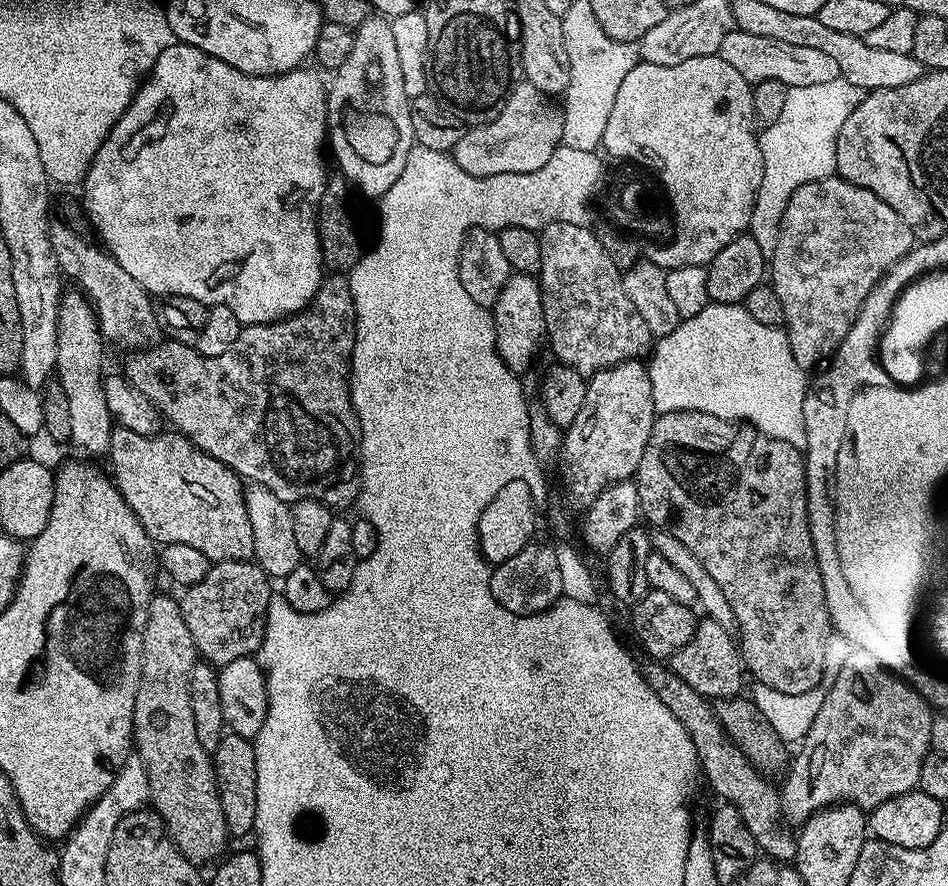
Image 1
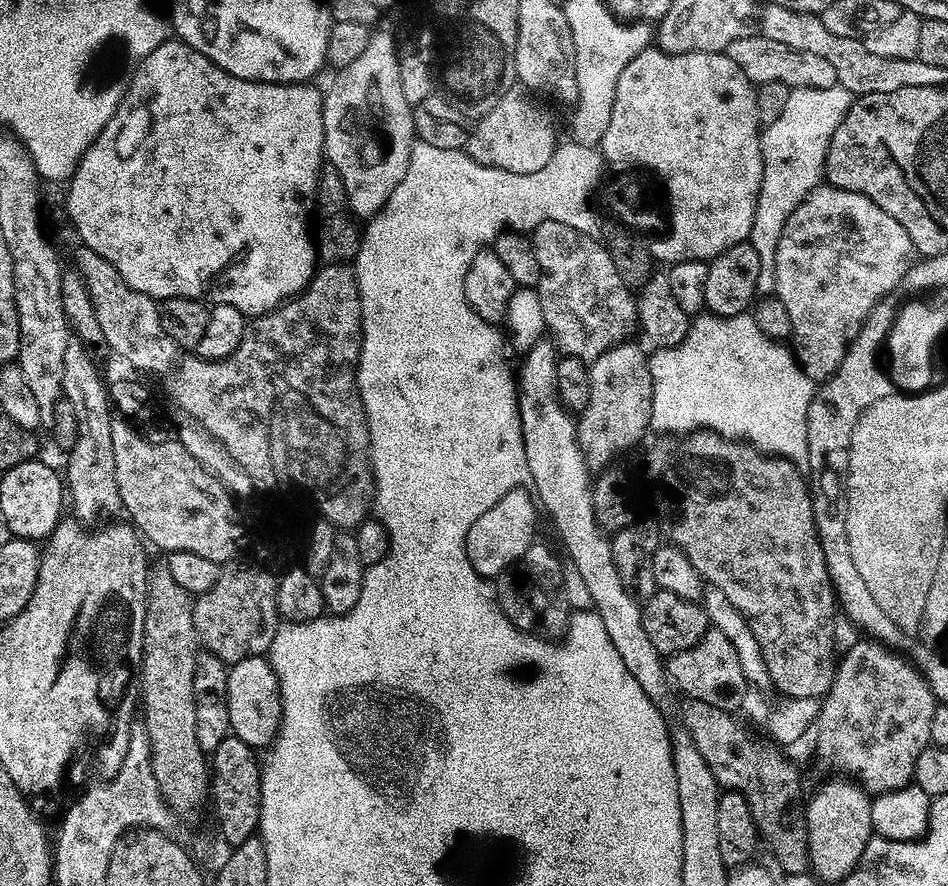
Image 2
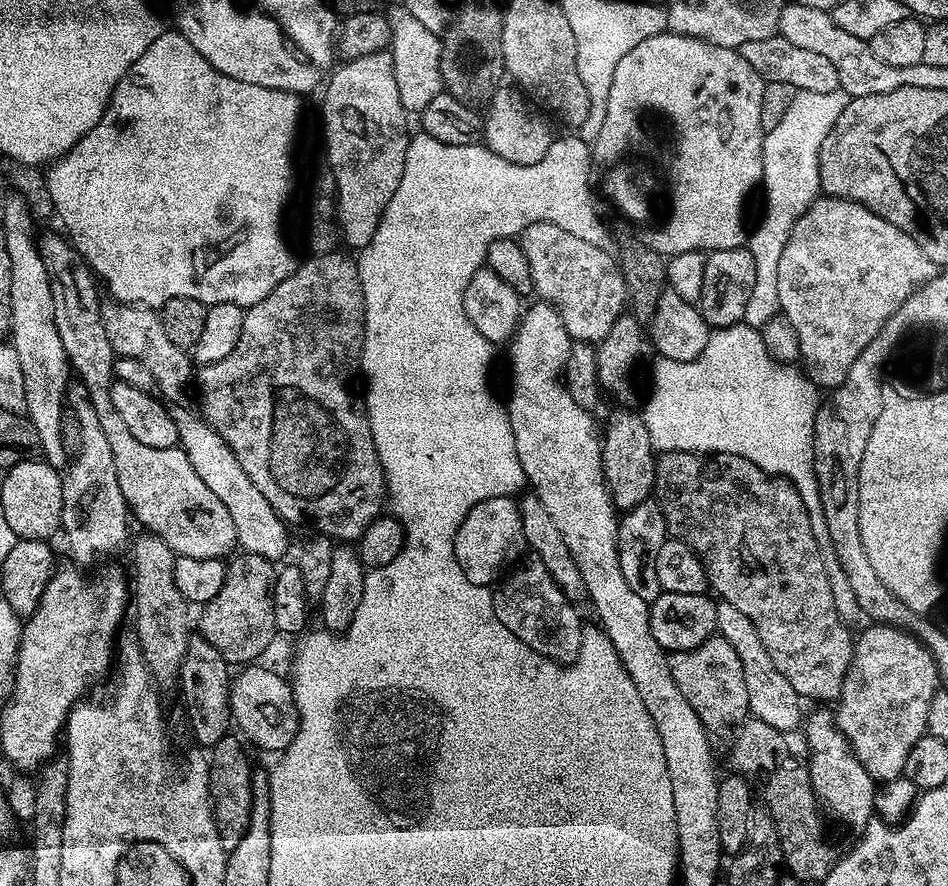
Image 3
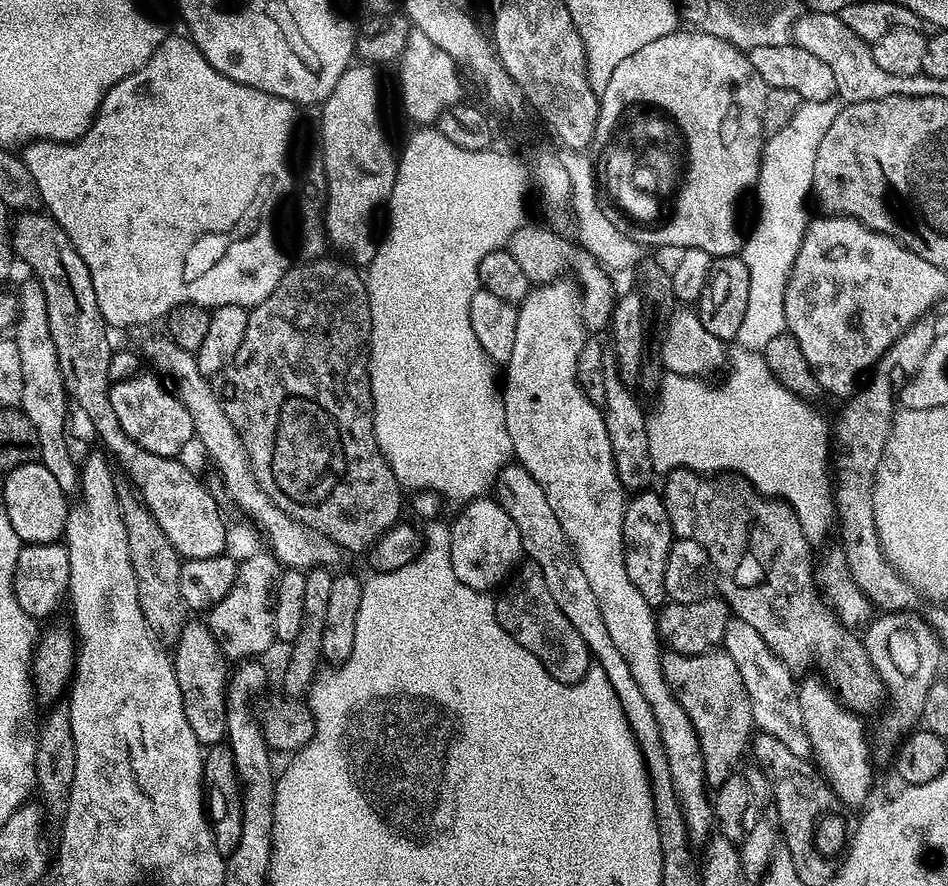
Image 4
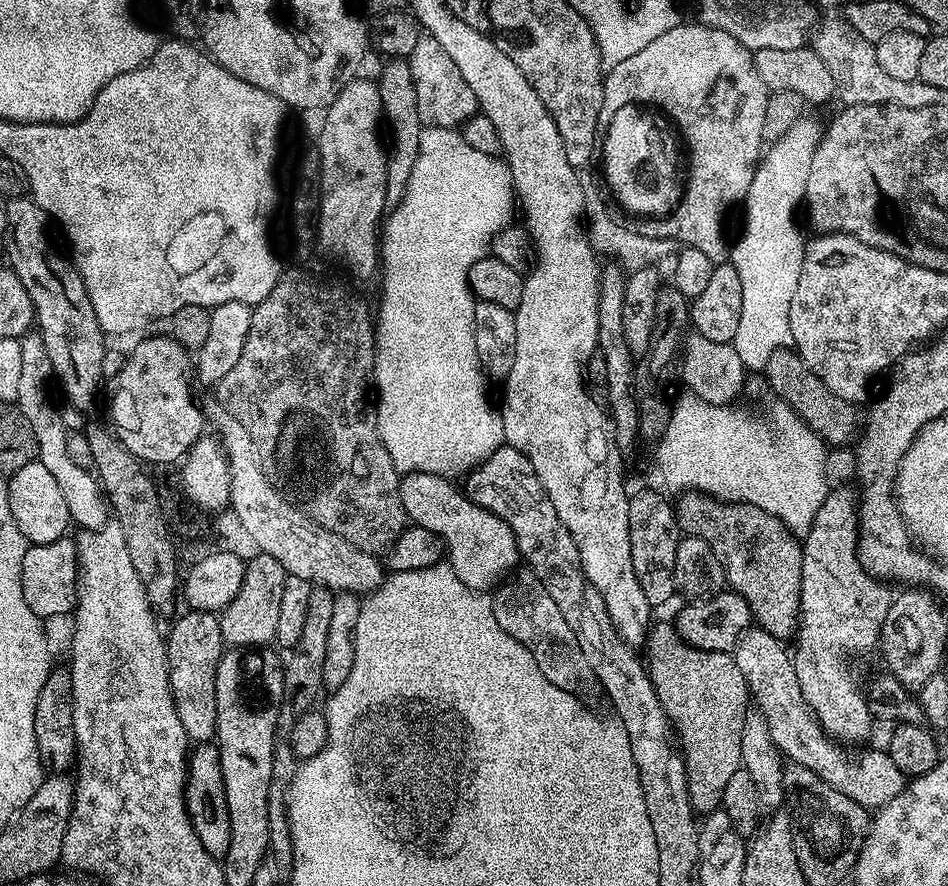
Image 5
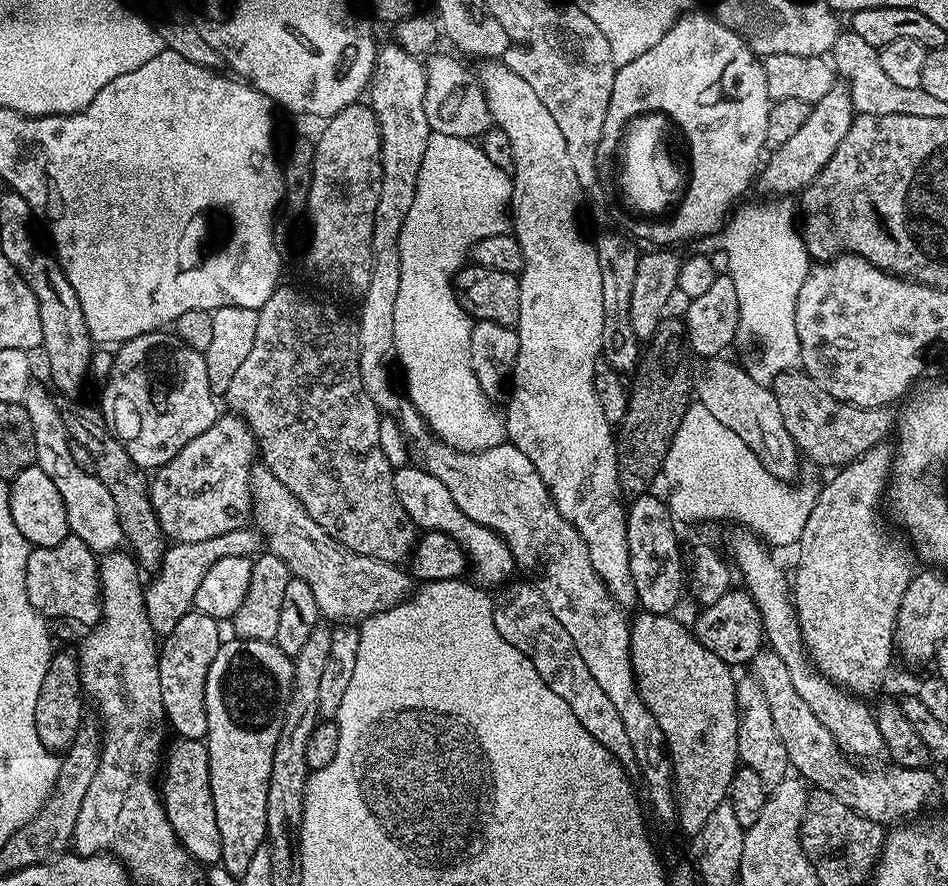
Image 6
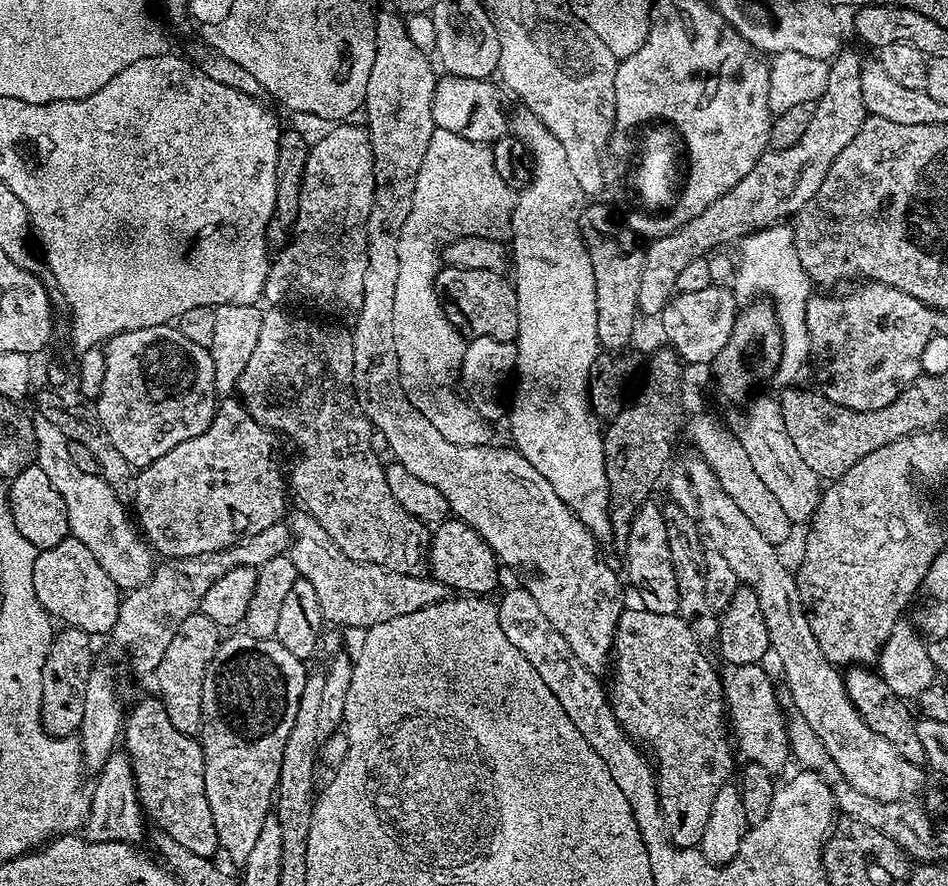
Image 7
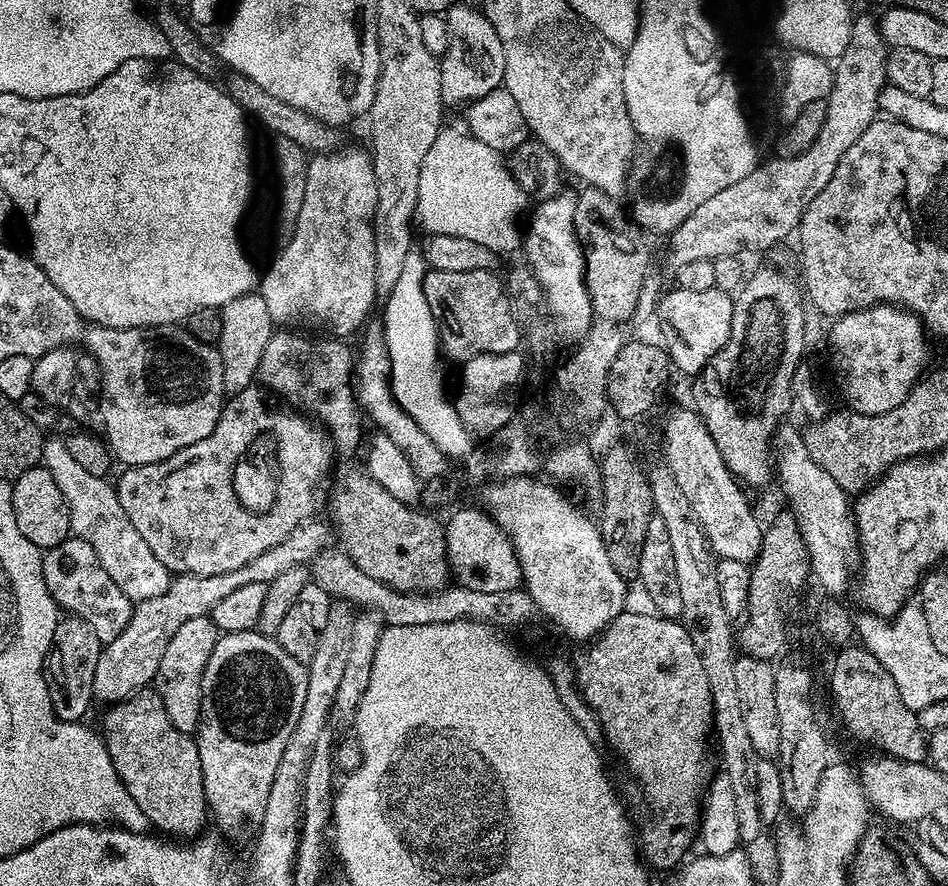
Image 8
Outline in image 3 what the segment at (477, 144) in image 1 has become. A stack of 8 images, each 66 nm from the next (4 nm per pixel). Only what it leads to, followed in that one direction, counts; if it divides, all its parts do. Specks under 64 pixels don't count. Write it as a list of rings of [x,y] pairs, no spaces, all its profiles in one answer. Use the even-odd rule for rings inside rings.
[[[514,86],[512,88],[497,87],[489,99],[488,112],[482,120],[482,140],[485,147],[515,165],[536,165],[546,156],[554,134],[550,132],[545,115],[540,113]]]

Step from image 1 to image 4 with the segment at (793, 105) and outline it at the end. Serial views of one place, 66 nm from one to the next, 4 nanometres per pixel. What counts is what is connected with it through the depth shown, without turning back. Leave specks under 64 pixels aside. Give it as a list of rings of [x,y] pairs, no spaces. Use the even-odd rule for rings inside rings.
[[[833,98],[826,102],[810,102],[805,100],[800,103],[798,110],[794,113],[794,118],[790,118],[790,122],[786,122],[786,126],[782,126],[782,130],[778,130],[778,134],[767,137],[764,141],[764,153],[760,156],[760,177],[756,179],[754,185],[754,193],[760,199],[760,217],[756,220],[756,225],[752,228],[752,233],[746,236],[742,244],[742,255],[746,262],[746,270],[750,270],[750,298],[746,302],[746,318],[742,318],[742,326],[738,330],[736,340],[739,347],[744,350],[762,350],[766,346],[766,342],[771,342],[772,339],[778,338],[778,334],[786,331],[786,286],[790,278],[790,270],[794,266],[794,258],[798,256],[798,250],[802,246],[802,238],[804,232],[808,228],[808,221],[810,213],[808,213],[808,200],[810,204],[810,197],[812,196],[812,183],[814,182],[814,158],[818,158],[818,146],[822,142],[822,137],[826,135],[826,130],[830,130],[830,126],[834,122],[834,118],[838,118],[840,109],[842,107],[839,99]]]

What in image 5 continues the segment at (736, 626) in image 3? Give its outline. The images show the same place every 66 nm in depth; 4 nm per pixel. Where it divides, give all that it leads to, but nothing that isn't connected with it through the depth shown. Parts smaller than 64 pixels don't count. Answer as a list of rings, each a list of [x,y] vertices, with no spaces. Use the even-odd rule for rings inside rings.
[[[750,626],[734,649],[736,665],[738,670],[742,670],[742,678],[746,678],[751,699],[765,718],[770,736],[782,756],[791,763],[808,768],[866,809],[876,810],[889,804],[906,787],[906,777],[894,765],[892,756],[883,749],[868,750],[855,759],[843,745],[828,737],[809,704],[802,698],[792,656],[789,649],[787,652],[784,648],[787,647],[781,640],[774,638],[764,628]]]

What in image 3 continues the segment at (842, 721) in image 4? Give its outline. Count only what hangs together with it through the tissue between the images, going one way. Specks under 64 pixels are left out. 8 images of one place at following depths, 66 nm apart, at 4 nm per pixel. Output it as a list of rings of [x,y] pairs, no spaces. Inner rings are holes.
[[[831,711],[812,712],[809,716],[807,713],[803,730],[805,738],[808,739],[806,765],[817,801],[825,813],[828,811],[834,819],[841,820],[846,827],[863,830],[874,816],[877,781],[873,780],[870,774],[866,774],[862,764],[852,753],[848,739],[838,730],[836,717]]]

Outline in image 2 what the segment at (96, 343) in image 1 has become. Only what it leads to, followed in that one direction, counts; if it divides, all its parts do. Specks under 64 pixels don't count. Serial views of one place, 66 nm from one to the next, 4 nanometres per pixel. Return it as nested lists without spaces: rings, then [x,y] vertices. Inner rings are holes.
[[[69,343],[66,362],[62,362],[62,396],[74,409],[78,422],[78,442],[66,454],[66,496],[70,501],[70,512],[85,526],[95,525],[105,518],[112,518],[122,505],[118,494],[118,482],[114,478],[114,446],[110,435],[110,422],[114,415],[110,407],[110,392],[100,381],[100,372],[88,357],[89,349],[83,343]],[[103,516],[108,516],[104,517]],[[101,519],[101,520],[100,520]],[[95,520],[100,520],[96,521]],[[93,523],[93,524],[92,524]]]

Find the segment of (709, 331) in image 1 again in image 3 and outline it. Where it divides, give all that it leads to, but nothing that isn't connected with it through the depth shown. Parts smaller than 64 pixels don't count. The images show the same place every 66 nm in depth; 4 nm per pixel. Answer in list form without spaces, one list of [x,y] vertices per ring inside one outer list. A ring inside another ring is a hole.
[[[743,322],[715,329],[708,337],[706,350],[690,362],[663,358],[657,361],[652,368],[652,393],[648,396],[648,405],[642,408],[646,430],[650,430],[650,442],[657,453],[730,454],[746,458],[769,476],[790,481],[798,490],[813,525],[823,525],[814,454],[814,426],[822,392],[799,367],[775,360],[766,350],[763,335]]]

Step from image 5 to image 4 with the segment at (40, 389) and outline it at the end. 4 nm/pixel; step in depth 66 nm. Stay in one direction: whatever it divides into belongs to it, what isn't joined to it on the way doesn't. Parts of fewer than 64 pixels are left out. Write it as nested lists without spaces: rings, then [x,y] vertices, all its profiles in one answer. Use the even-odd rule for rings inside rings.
[[[28,278],[20,292],[18,291],[14,339],[18,346],[19,360],[22,362],[22,402],[19,409],[26,414],[26,418],[30,418],[34,431],[38,433],[39,463],[44,464],[50,474],[54,474],[54,479],[58,481],[58,486],[62,486],[64,493],[75,493],[80,486],[80,470],[66,451],[66,434],[70,430],[70,397],[62,382],[62,370],[58,366],[58,350],[54,350],[54,338],[50,338],[50,320],[46,318],[46,294],[42,294],[42,286],[34,278]]]

